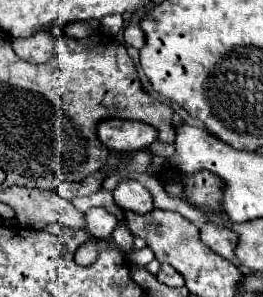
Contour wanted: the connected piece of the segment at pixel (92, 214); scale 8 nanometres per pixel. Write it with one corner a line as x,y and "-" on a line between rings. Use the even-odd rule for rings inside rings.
90,209
86,213
86,225
88,225
88,233
98,237
98,239
108,239
112,235
112,231
116,229
120,221
116,219
116,215
108,213
106,209

